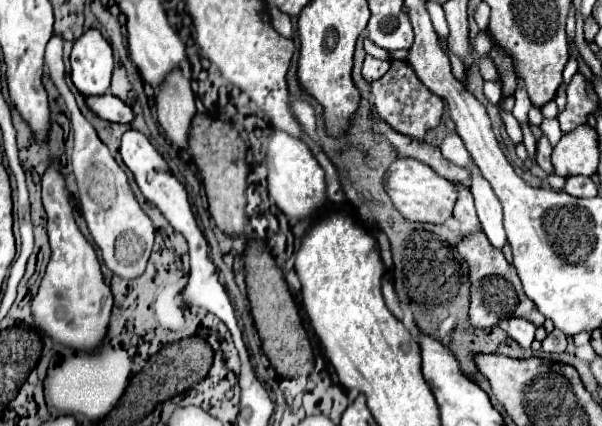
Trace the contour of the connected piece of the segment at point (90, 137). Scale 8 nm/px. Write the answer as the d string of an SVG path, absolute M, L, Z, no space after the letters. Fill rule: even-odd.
M52 36L48 46L46 46L46 64L50 70L50 78L54 82L54 86L58 88L60 96L64 98L68 110L70 110L70 122L72 122L72 130L74 130L74 148L72 148L72 170L76 176L76 184L78 184L78 196L80 196L80 208L82 208L82 216L88 224L88 230L96 242L96 246L102 252L104 264L116 272L118 276L124 276L124 279L134 279L134 276L140 276L146 268L148 256L152 252L152 244L154 244L154 228L152 222L146 214L140 216L142 208L136 202L133 191L128 182L127 175L124 174L123 168L116 164L116 160L112 158L110 150L102 144L102 140L98 138L96 130L92 128L92 124L82 116L80 108L76 106L74 94L70 92L66 80L64 80L64 60L62 60L62 44L64 40L60 36ZM124 232L134 232L138 234L140 240L146 240L146 250L136 258L136 260L126 260L124 256L116 254L118 248L118 240Z

